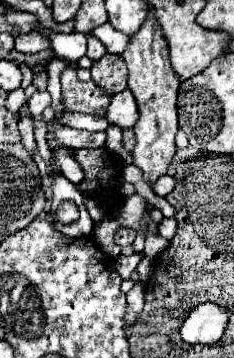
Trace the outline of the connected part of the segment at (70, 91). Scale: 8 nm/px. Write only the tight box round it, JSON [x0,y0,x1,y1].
[61,65,111,117]

